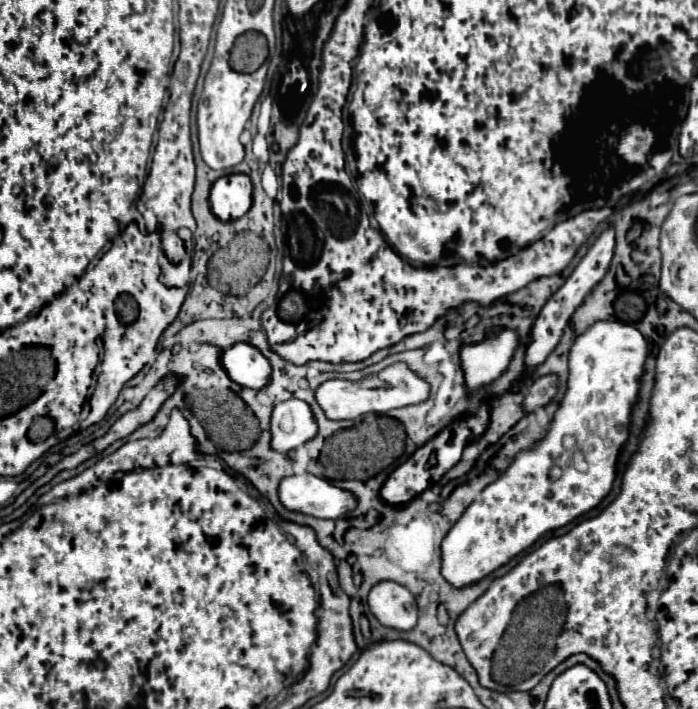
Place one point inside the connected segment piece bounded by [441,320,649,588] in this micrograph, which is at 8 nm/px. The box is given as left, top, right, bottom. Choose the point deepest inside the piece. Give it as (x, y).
(606, 361)

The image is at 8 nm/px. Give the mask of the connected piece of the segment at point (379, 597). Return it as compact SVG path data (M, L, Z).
M391 580L379 582L369 592L371 614L387 628L411 630L417 624L417 604L413 594Z

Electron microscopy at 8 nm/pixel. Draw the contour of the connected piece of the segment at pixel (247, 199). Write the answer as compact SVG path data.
M231 174L215 180L209 194L211 212L221 222L241 218L251 206L251 190L251 180L245 174Z

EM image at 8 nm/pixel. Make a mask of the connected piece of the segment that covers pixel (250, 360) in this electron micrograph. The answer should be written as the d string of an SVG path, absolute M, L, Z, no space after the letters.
M233 344L223 348L219 354L219 364L227 376L245 388L263 388L269 380L271 366L255 346Z

